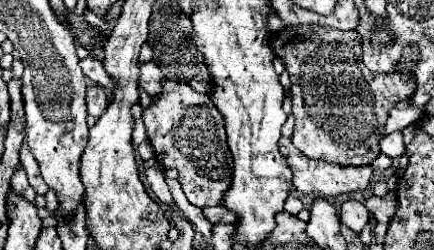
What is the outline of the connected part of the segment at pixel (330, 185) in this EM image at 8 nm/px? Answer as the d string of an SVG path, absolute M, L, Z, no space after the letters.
M282 139L280 141L280 151L286 157L292 173L294 173L294 187L310 197L334 197L334 195L342 195L342 193L354 193L354 191L364 191L374 175L374 167L366 165L366 167L340 167L340 165L332 165L332 163L324 163L324 161L312 161L306 155L302 155L290 139Z

